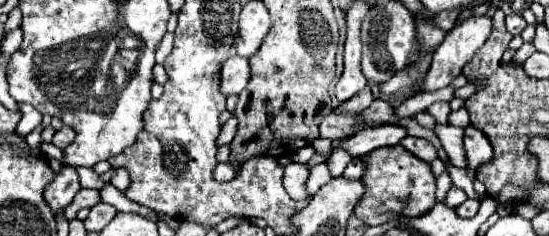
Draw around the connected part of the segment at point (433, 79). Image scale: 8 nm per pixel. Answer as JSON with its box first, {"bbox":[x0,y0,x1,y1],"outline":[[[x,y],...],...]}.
{"bbox":[422,16,490,90],"outline":[[[472,16],[454,26],[436,48],[430,70],[422,80],[422,88],[438,90],[450,86],[450,82],[462,74],[466,62],[470,62],[476,50],[486,42],[490,28],[488,16]]]}

